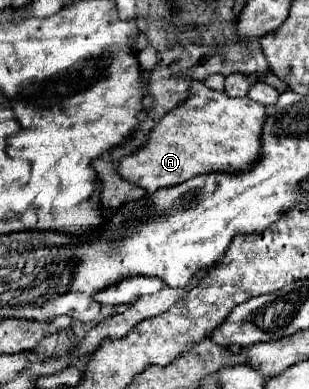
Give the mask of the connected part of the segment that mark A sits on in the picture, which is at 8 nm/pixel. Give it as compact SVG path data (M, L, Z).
M190 81L190 95L170 109L158 125L150 131L148 141L136 153L124 157L118 165L120 177L126 181L140 185L146 191L156 191L160 187L178 185L194 175L212 173L212 171L244 171L260 157L260 129L266 119L264 105L258 105L250 97L234 99L228 97L224 91L212 91L202 81Z

